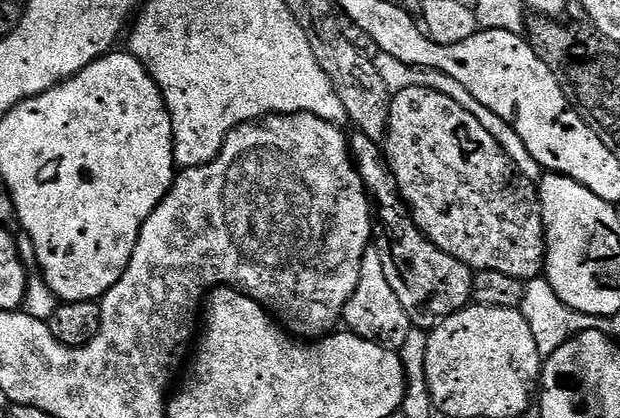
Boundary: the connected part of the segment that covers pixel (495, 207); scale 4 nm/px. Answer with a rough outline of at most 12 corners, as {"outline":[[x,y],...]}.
{"outline":[[451,96],[389,100],[417,230],[476,272],[545,269],[539,194]]}

